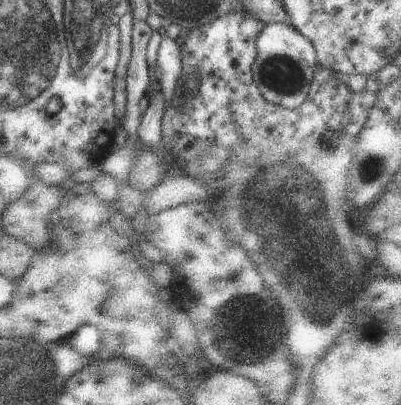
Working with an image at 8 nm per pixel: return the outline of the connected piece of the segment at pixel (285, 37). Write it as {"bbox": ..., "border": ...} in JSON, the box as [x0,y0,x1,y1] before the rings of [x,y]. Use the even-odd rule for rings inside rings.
{"bbox":[251,22,316,109],"border":[[[282,22],[265,23],[264,28],[258,32],[256,57],[251,70],[254,83],[267,102],[281,105],[286,109],[298,108],[308,97],[316,64],[316,50],[312,42],[292,25]]]}

